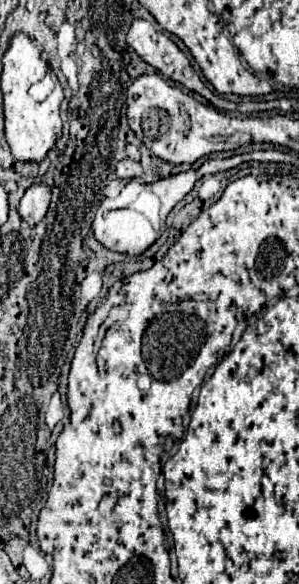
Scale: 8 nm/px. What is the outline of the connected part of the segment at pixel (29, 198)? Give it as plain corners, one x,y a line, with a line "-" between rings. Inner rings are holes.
32,185
24,193
18,213
26,225
36,225
38,221
44,219
50,203
50,189
46,185

